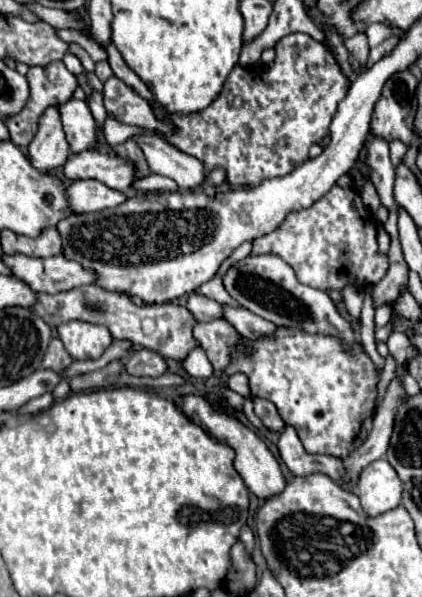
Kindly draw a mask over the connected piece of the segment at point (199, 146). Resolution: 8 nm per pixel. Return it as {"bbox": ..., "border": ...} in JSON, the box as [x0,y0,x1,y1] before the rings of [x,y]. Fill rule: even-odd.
{"bbox":[104,34,350,186],"border":[[[288,34],[282,40],[278,40],[276,58],[272,66],[256,68],[256,72],[252,68],[234,66],[234,70],[224,82],[222,92],[202,112],[194,114],[164,112],[164,116],[158,118],[154,106],[142,96],[138,96],[130,86],[126,86],[116,76],[104,82],[104,106],[110,116],[114,116],[124,124],[140,126],[150,132],[162,134],[174,148],[182,150],[188,156],[198,158],[204,164],[206,174],[210,174],[214,168],[224,168],[226,182],[230,186],[246,186],[246,184],[256,186],[266,178],[286,176],[308,160],[308,148],[314,142],[322,142],[322,138],[330,134],[332,112],[336,114],[336,106],[348,92],[348,86],[350,86],[348,76],[342,72],[336,58],[332,58],[332,54],[320,42],[312,40],[308,34]]]}

